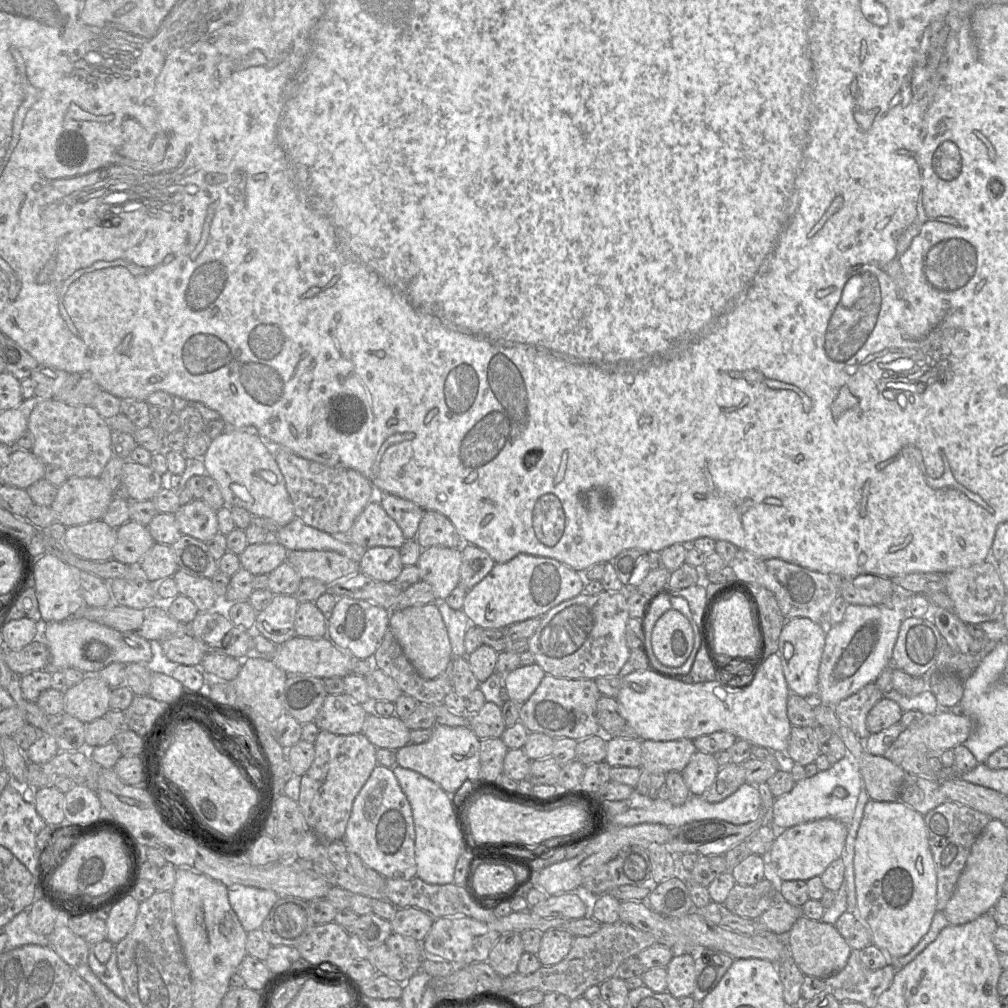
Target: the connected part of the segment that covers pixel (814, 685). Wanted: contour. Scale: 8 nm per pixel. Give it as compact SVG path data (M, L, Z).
M807 617L787 620L780 638L778 655L790 692L806 699L817 699L819 692L819 667L826 643L826 633L822 627Z

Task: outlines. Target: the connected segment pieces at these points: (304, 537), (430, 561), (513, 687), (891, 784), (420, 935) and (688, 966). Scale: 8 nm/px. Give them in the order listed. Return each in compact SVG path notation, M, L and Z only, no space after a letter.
M295 517L290 523L281 527L276 534L277 540L288 551L317 550L335 551L359 563L367 549L353 543L346 543L324 531L306 525Z
M432 546L422 550L417 562L420 580L428 583L433 590L435 601L444 601L460 582L461 548Z
M538 664L519 666L505 678L505 688L510 700L518 704L526 702L546 675Z
M841 721L836 733L857 763L869 798L875 801L900 801L900 787L906 772L884 756L871 755L863 749L852 730Z
M411 907L398 908L390 923L393 933L411 937L421 943L429 933L434 920L429 913Z
M692 953L675 955L667 966L667 992L676 999L695 990L695 959Z

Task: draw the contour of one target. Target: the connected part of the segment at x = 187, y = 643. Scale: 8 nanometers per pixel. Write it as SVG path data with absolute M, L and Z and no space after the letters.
M181 633L162 641L162 648L170 661L188 666L200 667L207 654L203 644L190 633Z

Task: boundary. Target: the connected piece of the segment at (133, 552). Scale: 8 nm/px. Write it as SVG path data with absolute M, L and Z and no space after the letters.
M129 520L116 530L113 558L127 565L139 565L155 543L147 526Z

